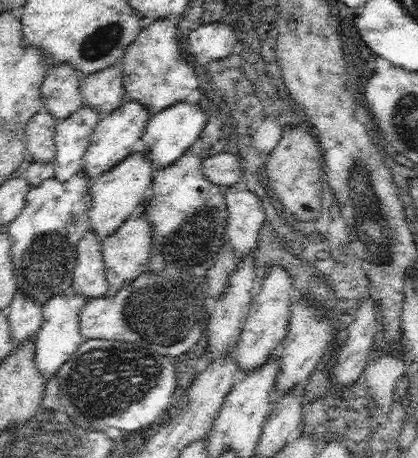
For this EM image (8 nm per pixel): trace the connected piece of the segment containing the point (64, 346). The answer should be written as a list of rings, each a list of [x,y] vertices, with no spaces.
[[[72,291],[63,293],[63,295],[53,295],[41,305],[43,323],[34,340],[35,363],[45,379],[49,380],[55,373],[58,373],[60,367],[77,351],[79,344],[84,342],[85,338],[80,332],[79,314],[87,301],[87,297]]]

